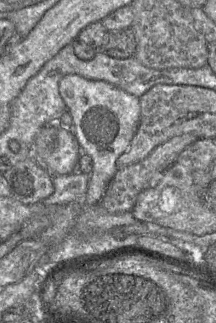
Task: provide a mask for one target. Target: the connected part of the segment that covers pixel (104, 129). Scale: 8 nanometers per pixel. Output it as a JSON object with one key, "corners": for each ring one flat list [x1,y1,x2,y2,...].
{"corners":[[75,74,66,75,60,80,59,92,73,118,78,143,93,161,84,203,89,206,100,204,118,170,117,159,128,149,138,129,139,98,108,82,88,80]]}

